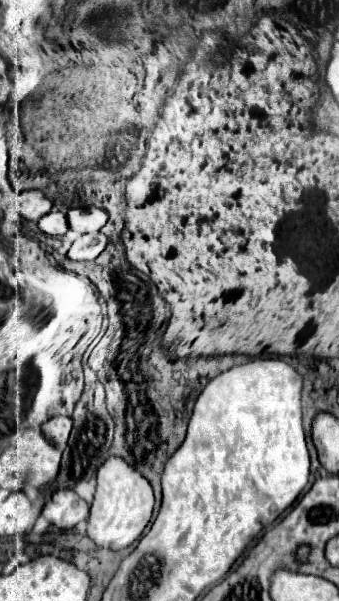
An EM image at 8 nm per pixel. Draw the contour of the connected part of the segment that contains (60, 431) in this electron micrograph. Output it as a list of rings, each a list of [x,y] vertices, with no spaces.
[[[52,417],[50,421],[46,421],[42,425],[42,433],[46,435],[46,439],[52,441],[54,445],[58,445],[58,449],[66,447],[70,429],[72,429],[72,419],[70,417]]]

